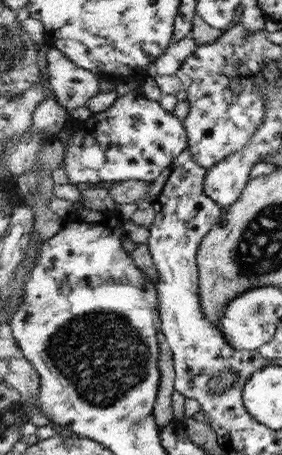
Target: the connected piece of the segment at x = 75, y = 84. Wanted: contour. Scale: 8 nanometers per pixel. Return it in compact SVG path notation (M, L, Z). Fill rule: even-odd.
M61 49L49 51L49 74L59 102L74 113L78 107L86 107L90 100L102 92L102 78L93 71L80 67Z

